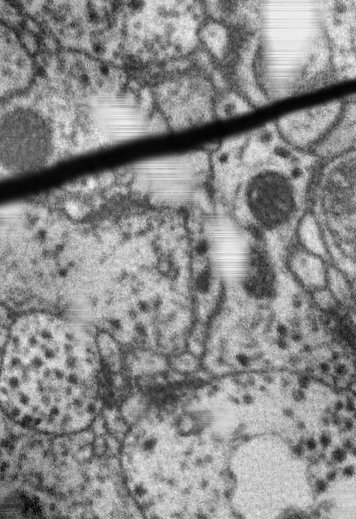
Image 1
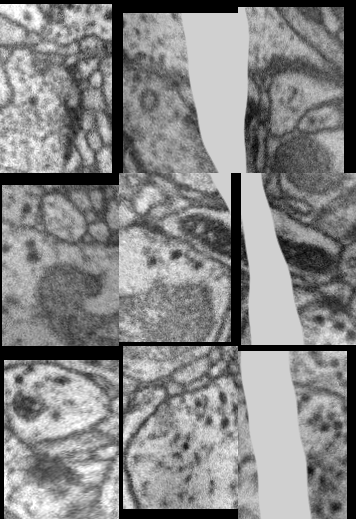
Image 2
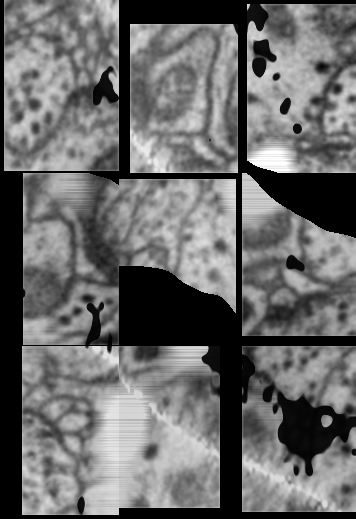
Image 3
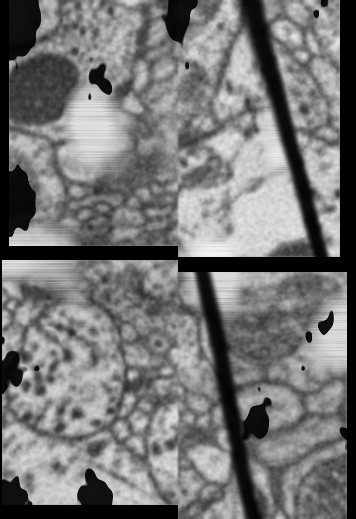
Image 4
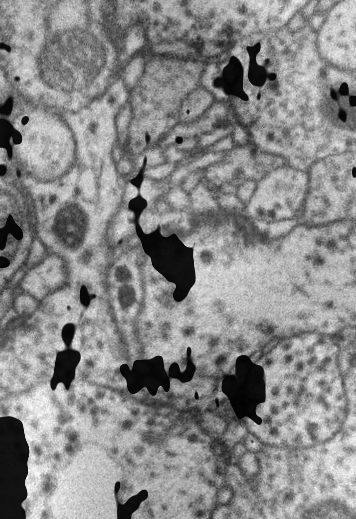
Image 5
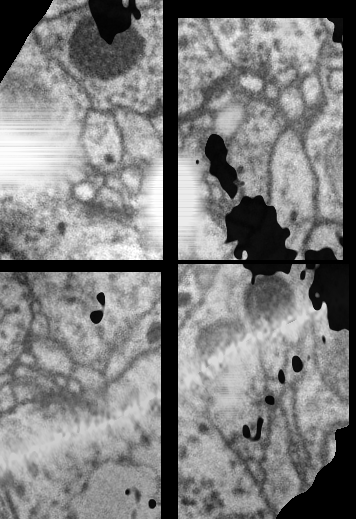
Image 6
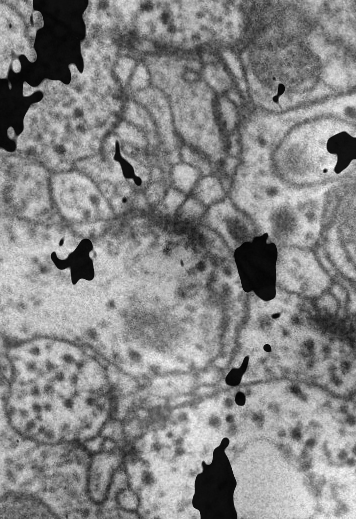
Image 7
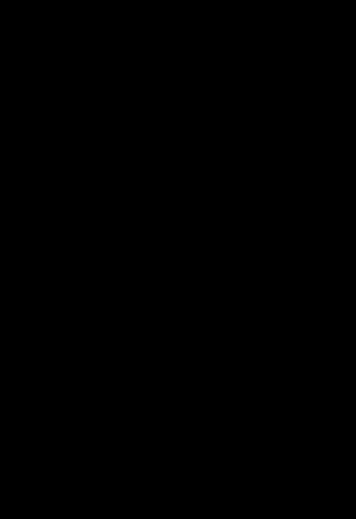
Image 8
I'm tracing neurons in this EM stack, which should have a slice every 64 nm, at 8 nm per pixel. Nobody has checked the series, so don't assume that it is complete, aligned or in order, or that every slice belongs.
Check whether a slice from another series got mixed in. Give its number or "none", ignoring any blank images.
none

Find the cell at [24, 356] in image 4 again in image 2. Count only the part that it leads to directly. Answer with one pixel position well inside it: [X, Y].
[45, 406]

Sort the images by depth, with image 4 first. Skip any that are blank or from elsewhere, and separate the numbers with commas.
4, 6, 1, 5, 7, 3, 2

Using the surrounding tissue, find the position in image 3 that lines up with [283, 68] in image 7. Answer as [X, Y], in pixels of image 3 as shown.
[173, 94]

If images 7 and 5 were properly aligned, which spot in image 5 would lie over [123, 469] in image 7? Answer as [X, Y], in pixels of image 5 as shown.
[229, 467]

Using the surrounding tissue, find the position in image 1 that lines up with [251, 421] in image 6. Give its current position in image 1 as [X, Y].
[328, 348]

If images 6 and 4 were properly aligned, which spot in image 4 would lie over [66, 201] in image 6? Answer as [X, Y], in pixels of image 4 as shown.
[94, 235]

